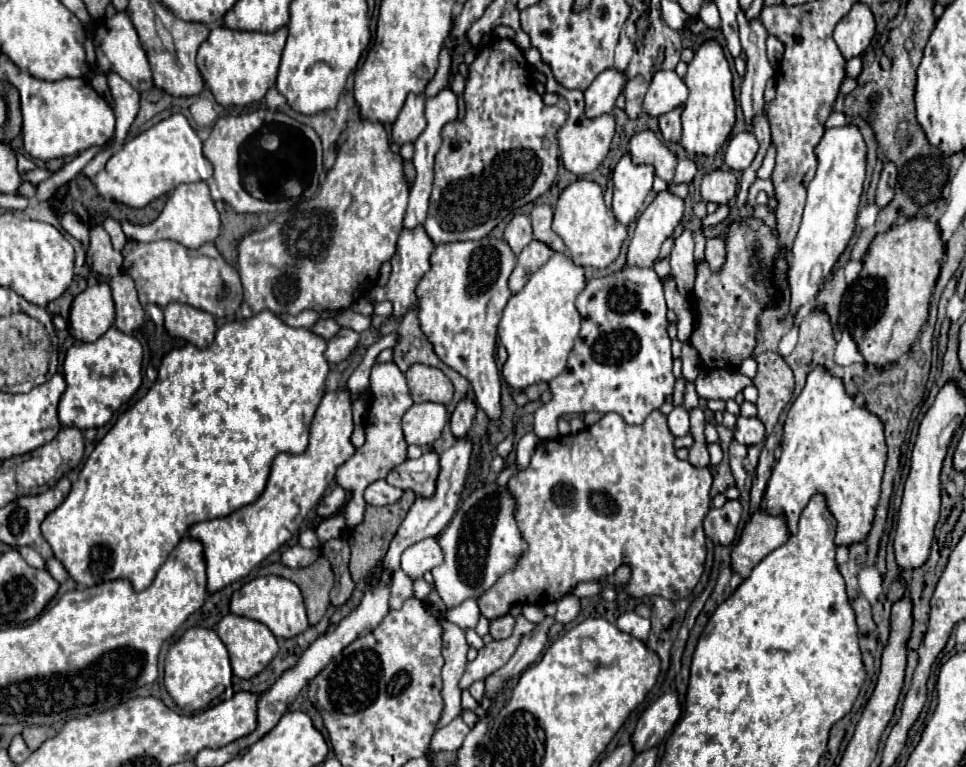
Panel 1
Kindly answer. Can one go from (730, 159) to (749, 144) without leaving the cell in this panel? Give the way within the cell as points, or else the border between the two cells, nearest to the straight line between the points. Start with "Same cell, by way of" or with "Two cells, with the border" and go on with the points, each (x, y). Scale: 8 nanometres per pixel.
Same cell, by way of (749, 143)

